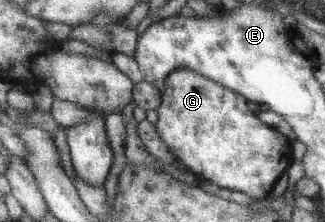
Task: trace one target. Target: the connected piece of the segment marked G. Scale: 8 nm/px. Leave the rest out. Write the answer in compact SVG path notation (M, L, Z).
M176 69L167 75L160 94L161 102L156 108L158 119L154 126L176 160L183 162L198 179L207 180L219 188L243 192L253 201L269 196L277 178L293 161L291 142L277 129L261 122L256 113L247 108L243 96L188 69Z

